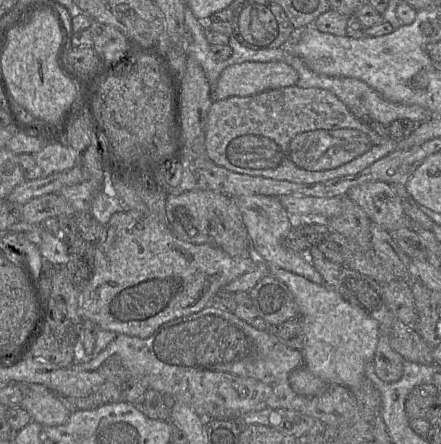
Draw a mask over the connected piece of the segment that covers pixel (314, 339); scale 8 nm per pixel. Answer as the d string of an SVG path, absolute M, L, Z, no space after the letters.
M266 263L270 275L284 283L299 308L305 337L301 350L303 365L293 370L289 383L295 393L304 397L321 394L329 385L339 384L347 388L358 386L365 377L365 369L374 358L380 336L378 322L360 309L349 304L334 289L313 283L304 277Z

